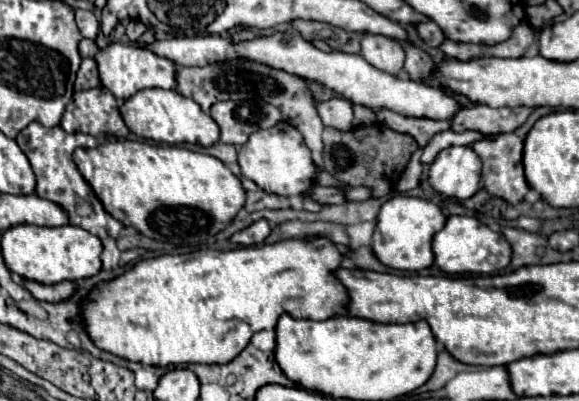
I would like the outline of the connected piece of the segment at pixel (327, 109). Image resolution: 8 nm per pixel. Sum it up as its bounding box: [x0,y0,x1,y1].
[318,98,352,132]

